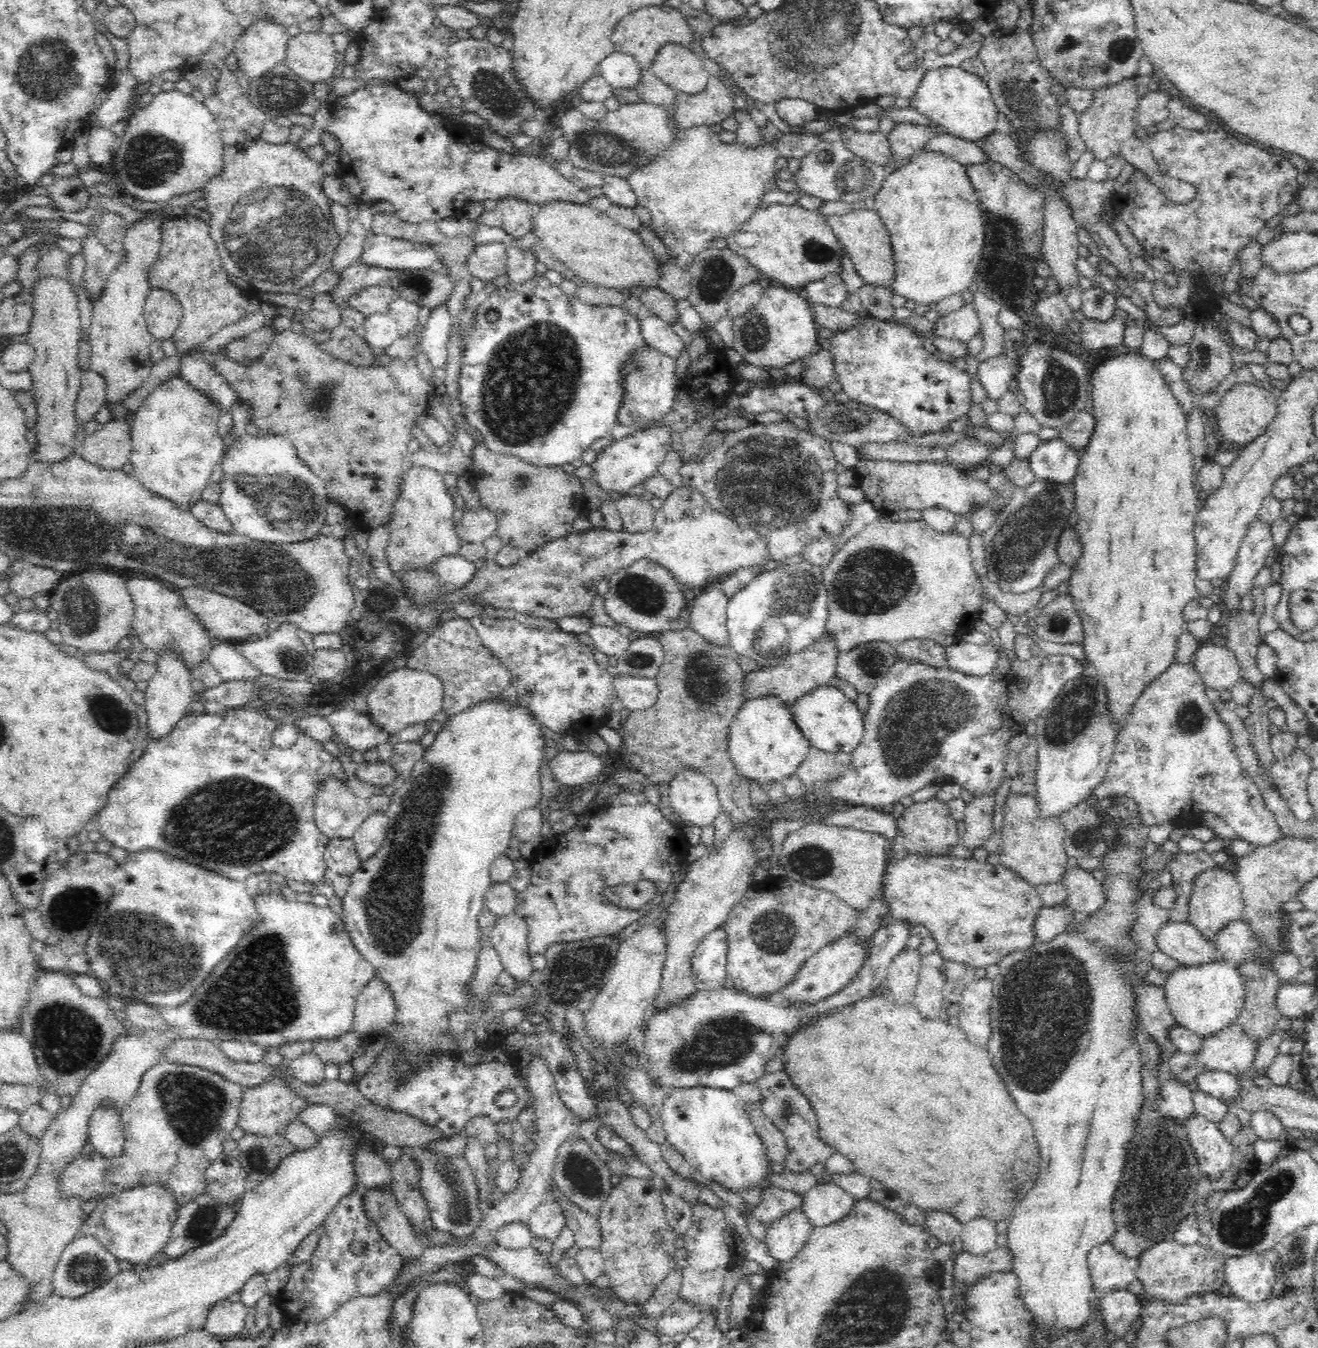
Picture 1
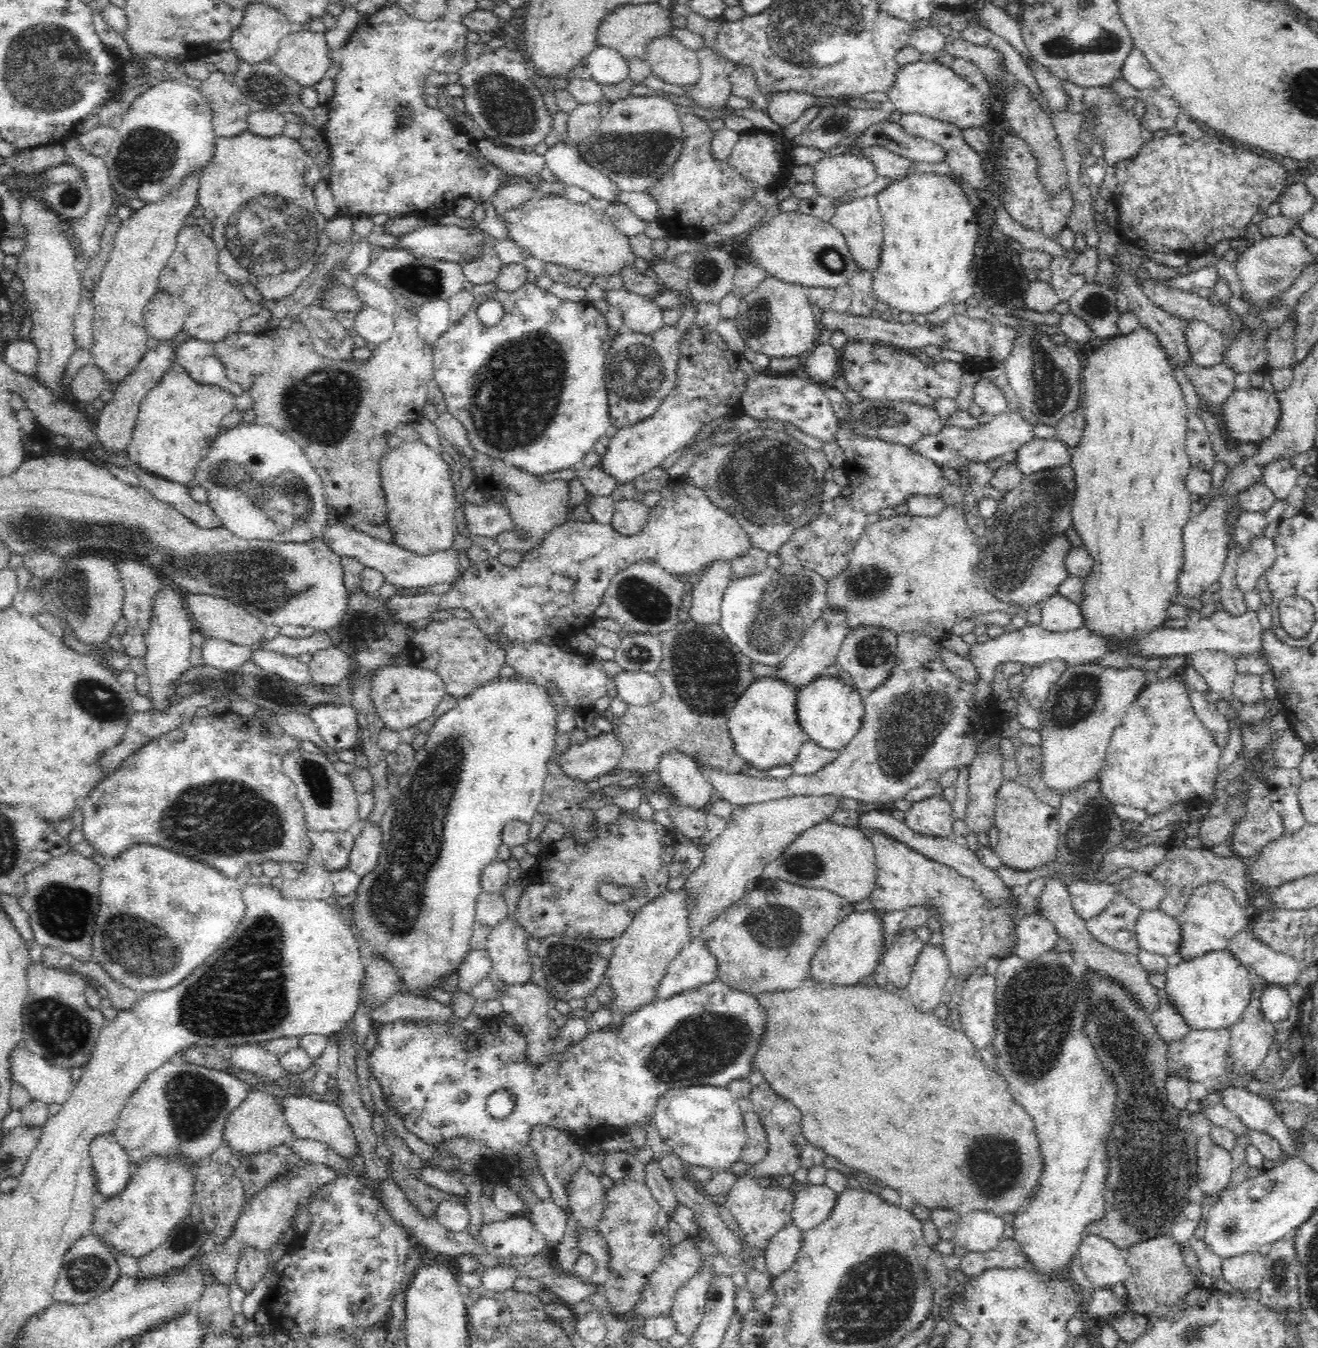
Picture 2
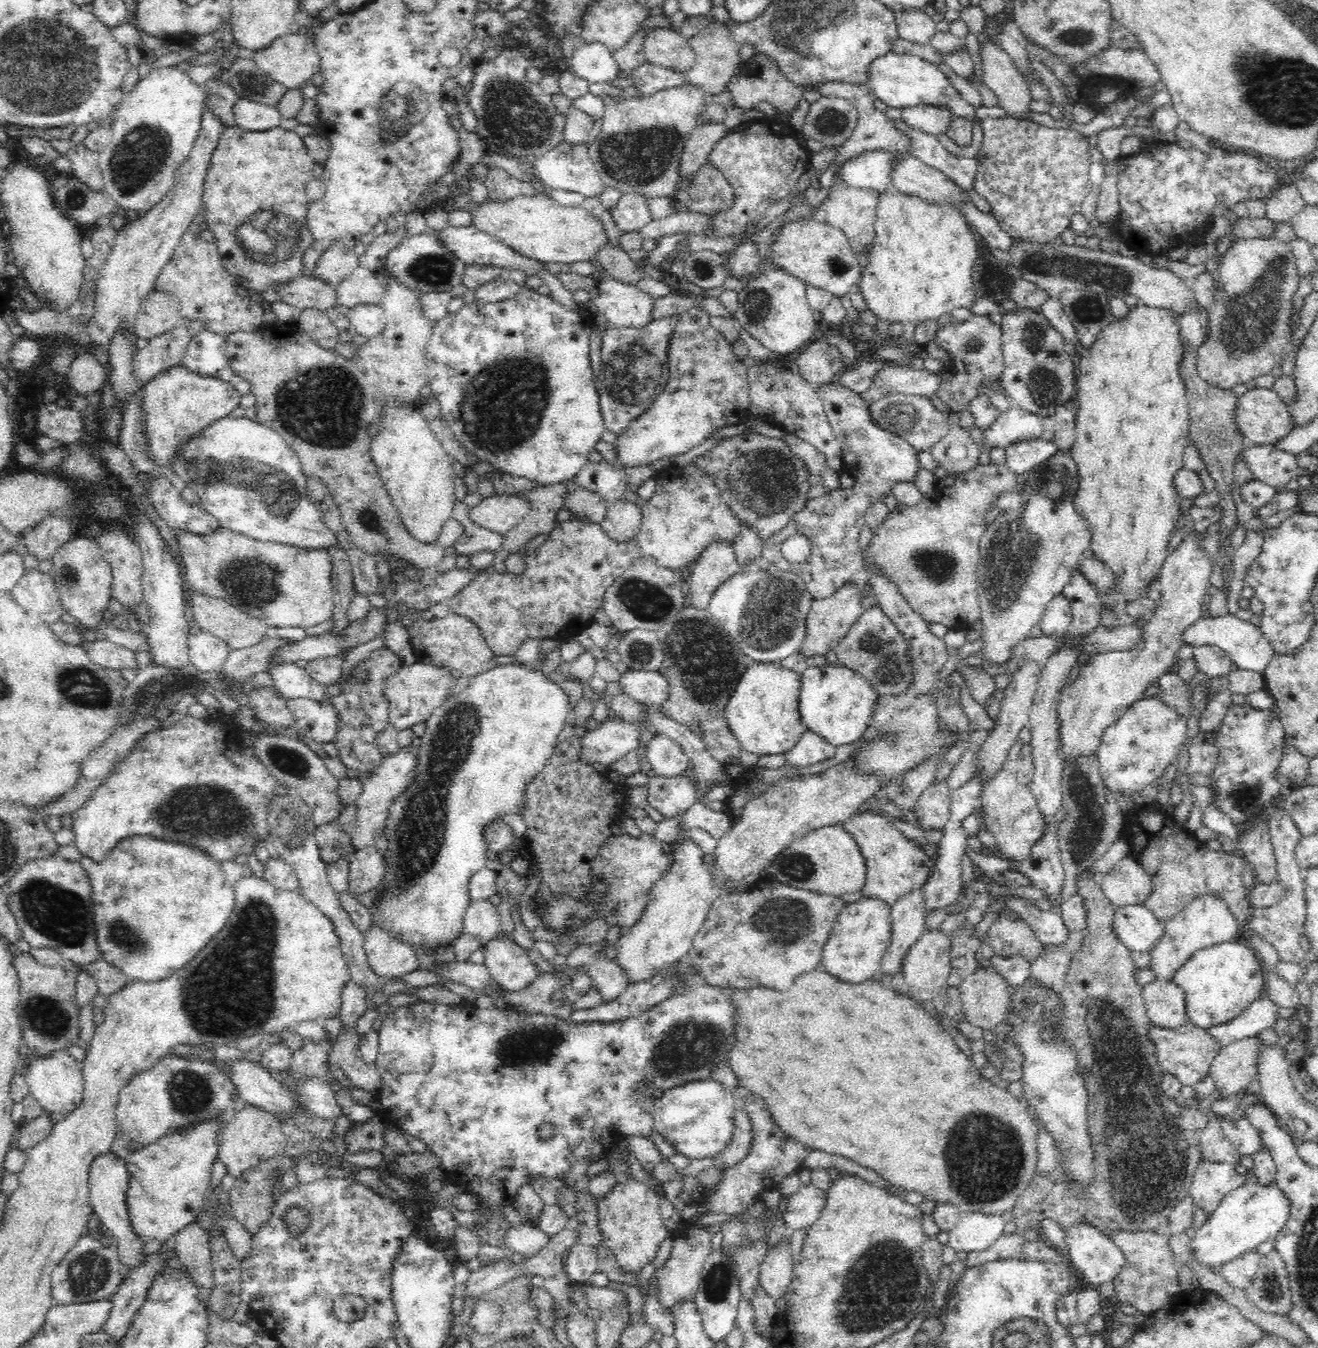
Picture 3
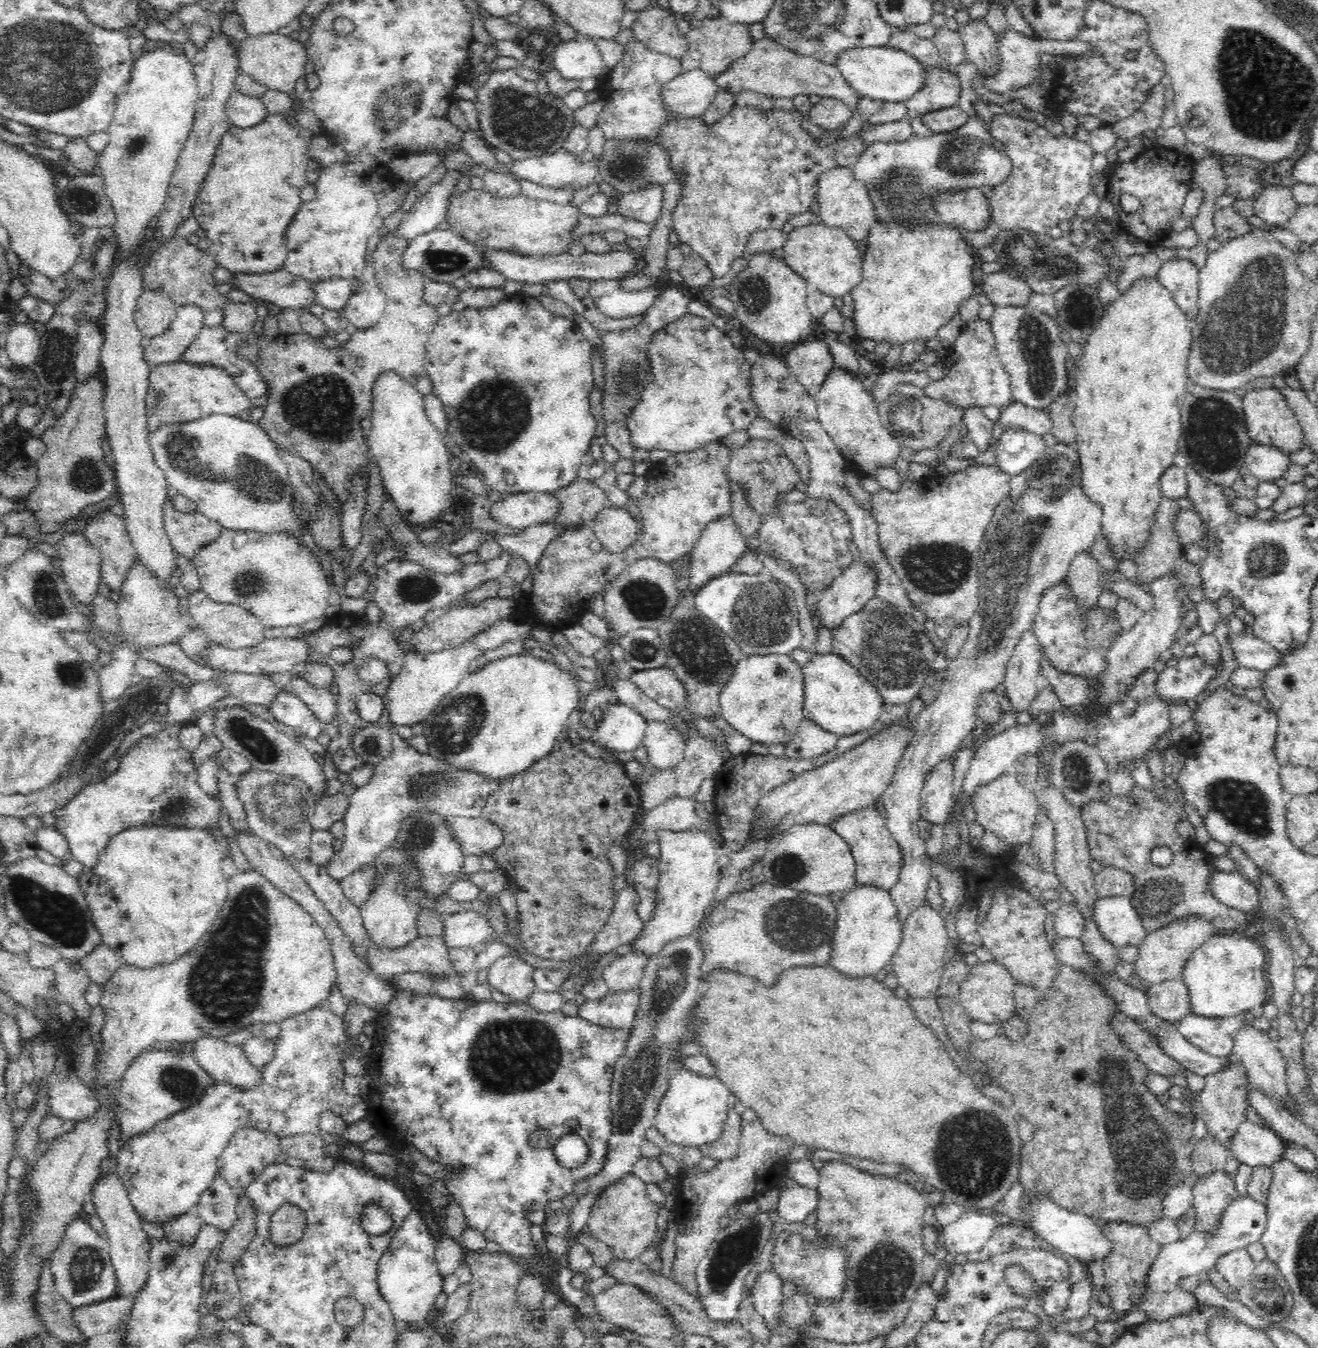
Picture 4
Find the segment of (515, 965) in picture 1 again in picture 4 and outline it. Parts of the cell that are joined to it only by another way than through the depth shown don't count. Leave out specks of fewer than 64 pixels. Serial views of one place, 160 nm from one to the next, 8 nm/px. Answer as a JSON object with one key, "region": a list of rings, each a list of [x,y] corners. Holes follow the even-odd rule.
{"region":[[[514,954],[505,955],[490,967],[488,983],[511,998],[513,1002],[525,1002],[535,991],[534,966]]]}

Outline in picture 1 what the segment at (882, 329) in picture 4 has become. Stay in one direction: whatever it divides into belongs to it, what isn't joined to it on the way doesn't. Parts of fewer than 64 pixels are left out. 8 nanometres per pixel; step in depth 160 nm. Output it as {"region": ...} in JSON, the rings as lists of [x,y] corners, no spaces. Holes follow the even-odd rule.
{"region":[[[924,145],[924,148],[920,152],[916,153],[913,157],[910,157],[908,161],[904,163],[904,166],[900,166],[897,170],[893,170],[883,182],[883,185],[875,193],[875,211],[879,214],[880,220],[886,226],[886,229],[890,233],[892,247],[894,247],[894,262],[896,262],[896,278],[892,282],[892,292],[896,295],[903,296],[906,300],[915,301],[916,304],[929,304],[934,305],[934,302],[950,296],[950,294],[958,294],[964,292],[969,288],[970,283],[975,280],[976,268],[978,264],[982,262],[982,250],[986,246],[986,228],[984,228],[984,222],[982,219],[981,202],[979,201],[976,189],[972,185],[971,178],[968,176],[967,165],[950,157],[948,153],[938,151],[938,149],[928,149]]]}

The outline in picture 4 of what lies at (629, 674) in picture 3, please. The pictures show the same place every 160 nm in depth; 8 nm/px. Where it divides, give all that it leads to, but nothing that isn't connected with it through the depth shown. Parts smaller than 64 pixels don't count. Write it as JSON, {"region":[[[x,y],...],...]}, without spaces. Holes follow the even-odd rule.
{"region":[[[665,666],[634,671],[629,681],[666,708],[675,710],[686,700],[685,688]]]}

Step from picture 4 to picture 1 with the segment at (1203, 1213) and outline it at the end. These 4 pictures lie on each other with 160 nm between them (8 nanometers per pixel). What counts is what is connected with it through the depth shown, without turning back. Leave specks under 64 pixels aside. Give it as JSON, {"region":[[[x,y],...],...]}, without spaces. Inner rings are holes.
{"region":[[[1195,1112],[1183,1125],[1201,1174],[1213,1180],[1220,1178],[1222,1172],[1232,1164],[1234,1156],[1234,1145],[1218,1124],[1218,1121]]]}

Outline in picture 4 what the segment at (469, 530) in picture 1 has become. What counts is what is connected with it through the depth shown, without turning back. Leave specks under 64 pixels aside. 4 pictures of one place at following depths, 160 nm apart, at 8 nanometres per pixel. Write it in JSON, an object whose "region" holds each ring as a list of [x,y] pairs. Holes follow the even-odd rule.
{"region":[[[522,492],[503,496],[500,502],[492,503],[489,514],[497,524],[524,529],[534,524],[552,522],[559,509],[556,494],[542,492]]]}

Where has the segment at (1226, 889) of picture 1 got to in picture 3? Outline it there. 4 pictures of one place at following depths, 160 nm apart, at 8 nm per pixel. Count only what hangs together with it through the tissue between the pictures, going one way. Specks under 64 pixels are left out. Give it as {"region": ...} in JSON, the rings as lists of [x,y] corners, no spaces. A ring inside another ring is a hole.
{"region":[[[1206,893],[1206,896],[1192,900],[1190,905],[1178,914],[1165,920],[1165,938],[1151,951],[1152,970],[1158,979],[1170,981],[1178,969],[1194,956],[1194,953],[1223,943],[1237,940],[1244,933],[1238,918],[1221,896]]]}

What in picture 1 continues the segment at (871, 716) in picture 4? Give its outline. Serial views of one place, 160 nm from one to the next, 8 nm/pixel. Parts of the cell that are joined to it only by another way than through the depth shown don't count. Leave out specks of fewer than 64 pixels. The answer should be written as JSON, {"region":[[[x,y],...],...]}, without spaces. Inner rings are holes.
{"region":[[[833,683],[820,686],[805,694],[789,710],[796,726],[809,740],[811,746],[824,752],[852,753],[860,746],[866,732],[863,713],[858,710],[856,702],[850,700]]]}

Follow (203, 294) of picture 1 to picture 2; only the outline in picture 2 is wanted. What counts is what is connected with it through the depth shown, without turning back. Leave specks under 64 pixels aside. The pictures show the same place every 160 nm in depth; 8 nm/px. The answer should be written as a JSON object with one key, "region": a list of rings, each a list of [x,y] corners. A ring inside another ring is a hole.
{"region":[[[196,224],[182,226],[177,243],[159,276],[159,288],[173,293],[185,302],[185,323],[182,332],[190,339],[217,343],[230,333],[237,332],[242,319],[257,315],[261,302],[249,300],[242,293],[242,283],[226,276],[219,268],[219,248],[211,235]]]}

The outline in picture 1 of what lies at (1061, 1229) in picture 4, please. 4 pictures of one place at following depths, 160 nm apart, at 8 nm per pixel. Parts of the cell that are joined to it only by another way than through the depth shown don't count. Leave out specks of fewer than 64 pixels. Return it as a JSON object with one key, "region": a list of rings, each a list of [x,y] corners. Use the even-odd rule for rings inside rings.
{"region":[[[1111,1242],[1098,1244],[1088,1252],[1088,1267],[1090,1267],[1095,1288],[1105,1293],[1108,1291],[1127,1291],[1130,1282],[1137,1279],[1134,1260],[1120,1252]]]}

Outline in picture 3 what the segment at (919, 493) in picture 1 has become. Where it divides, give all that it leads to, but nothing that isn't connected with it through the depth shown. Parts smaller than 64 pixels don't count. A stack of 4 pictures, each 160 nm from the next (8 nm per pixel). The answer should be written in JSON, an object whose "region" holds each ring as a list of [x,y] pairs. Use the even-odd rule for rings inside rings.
{"region":[[[838,381],[821,384],[817,391],[825,403],[824,410],[842,450],[844,471],[854,479],[851,490],[835,489],[828,495],[810,500],[806,508],[789,520],[780,532],[762,544],[763,558],[766,558],[781,572],[796,573],[806,581],[806,588],[815,599],[828,598],[836,594],[844,584],[861,575],[864,567],[863,549],[860,548],[860,530],[866,524],[866,512],[872,504],[893,494],[893,489],[901,483],[913,483],[922,470],[914,446],[900,437],[878,428],[870,420],[867,403],[858,393],[841,385]],[[791,534],[802,534],[810,540],[811,556],[805,562],[792,563],[781,552],[782,542]]]}

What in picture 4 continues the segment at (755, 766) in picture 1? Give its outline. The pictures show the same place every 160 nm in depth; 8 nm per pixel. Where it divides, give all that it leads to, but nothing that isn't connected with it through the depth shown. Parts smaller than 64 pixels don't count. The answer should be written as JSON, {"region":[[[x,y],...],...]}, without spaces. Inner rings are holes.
{"region":[[[789,655],[745,656],[720,694],[723,718],[752,743],[770,747],[788,744],[806,718],[803,672]]]}

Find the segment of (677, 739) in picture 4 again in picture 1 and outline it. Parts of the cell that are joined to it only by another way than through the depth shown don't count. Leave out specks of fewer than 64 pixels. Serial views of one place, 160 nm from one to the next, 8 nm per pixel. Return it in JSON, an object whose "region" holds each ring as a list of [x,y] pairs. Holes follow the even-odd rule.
{"region":[[[695,769],[678,772],[669,782],[669,798],[674,813],[685,824],[712,826],[721,812],[717,788]]]}

